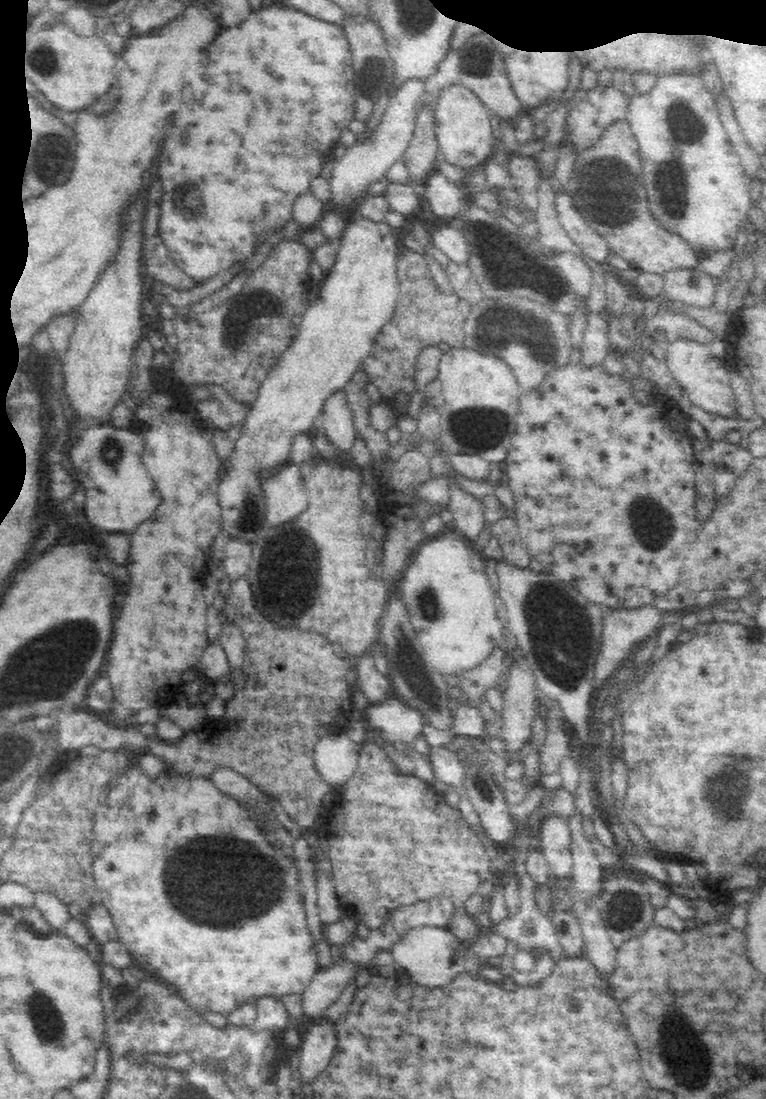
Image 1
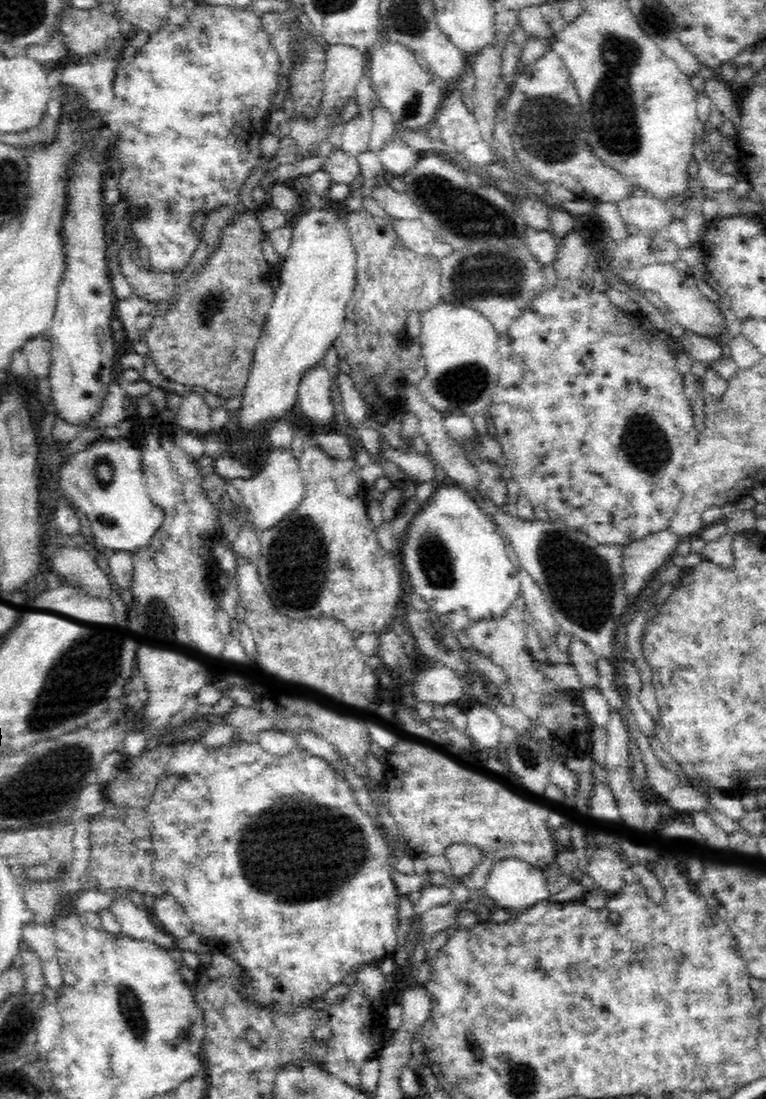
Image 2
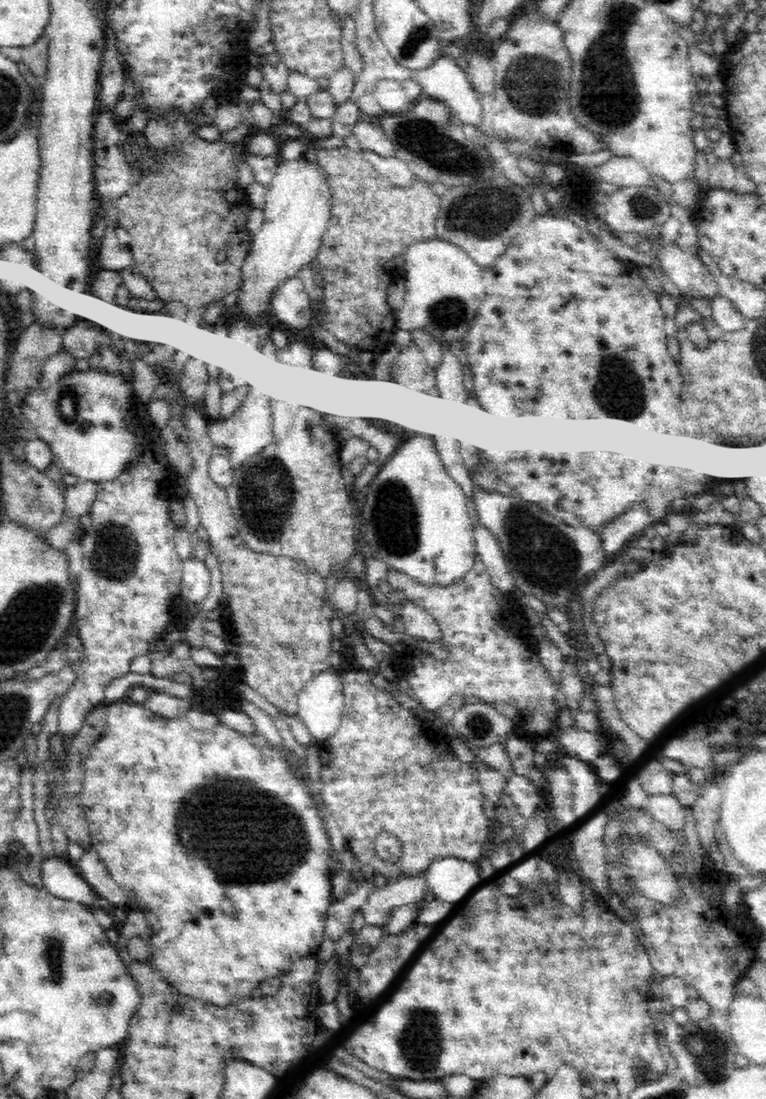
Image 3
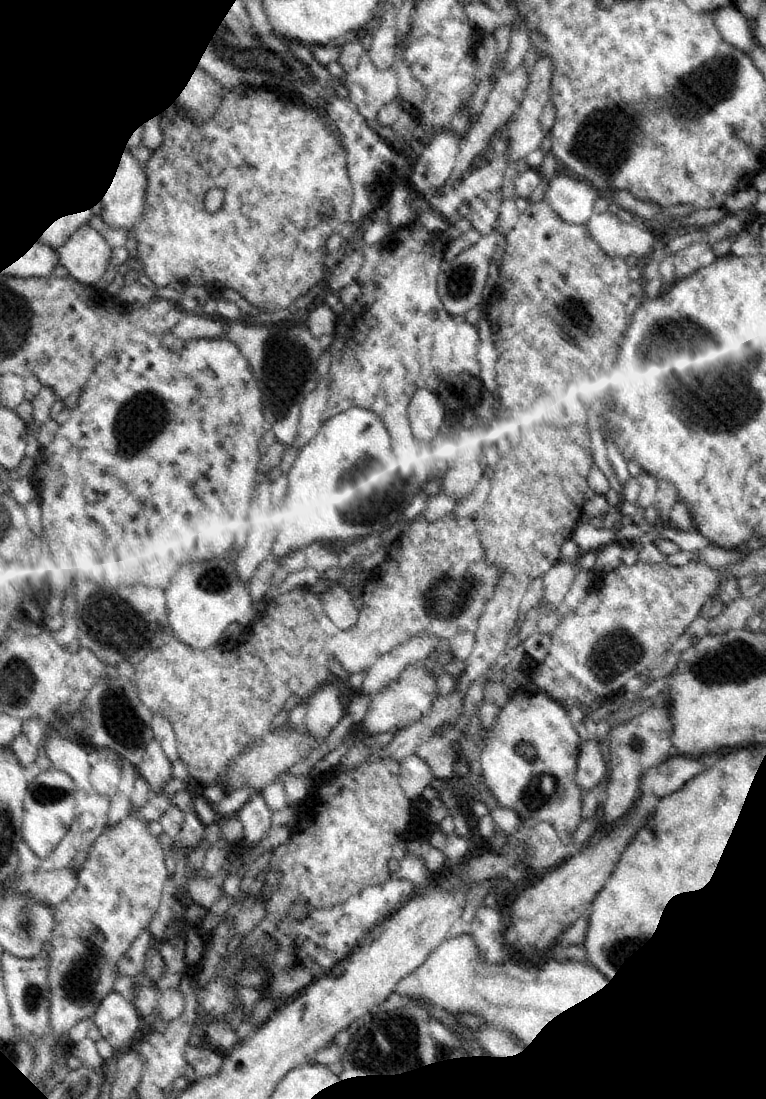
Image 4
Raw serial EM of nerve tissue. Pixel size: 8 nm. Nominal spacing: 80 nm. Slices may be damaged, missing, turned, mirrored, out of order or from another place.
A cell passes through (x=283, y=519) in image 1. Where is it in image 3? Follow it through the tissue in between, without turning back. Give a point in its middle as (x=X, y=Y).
(x=246, y=432)

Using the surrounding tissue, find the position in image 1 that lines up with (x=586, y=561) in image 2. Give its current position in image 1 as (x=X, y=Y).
(x=572, y=618)

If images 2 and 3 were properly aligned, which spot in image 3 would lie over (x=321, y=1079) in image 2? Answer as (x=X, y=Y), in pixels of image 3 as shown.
(x=250, y=1064)

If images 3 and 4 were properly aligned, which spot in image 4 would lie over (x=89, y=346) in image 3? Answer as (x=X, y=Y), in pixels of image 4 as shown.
(x=483, y=817)

